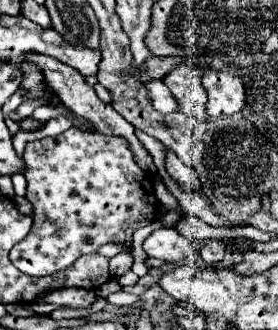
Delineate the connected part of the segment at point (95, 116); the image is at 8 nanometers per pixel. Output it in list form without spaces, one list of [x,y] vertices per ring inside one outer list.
[[[24,56],[24,60],[32,60],[32,62],[44,72],[46,84],[62,98],[62,102],[64,102],[64,106],[66,106],[68,110],[72,110],[76,116],[82,116],[82,118],[86,118],[88,122],[92,122],[92,126],[94,126],[98,132],[102,132],[102,134],[106,134],[106,136],[120,136],[120,138],[124,138],[124,140],[128,142],[128,146],[132,148],[132,154],[134,154],[136,164],[138,164],[140,168],[144,168],[144,172],[156,174],[156,166],[154,166],[154,162],[152,162],[152,156],[150,156],[150,152],[142,146],[142,142],[136,138],[132,124],[128,124],[128,120],[124,120],[122,116],[116,116],[116,110],[114,110],[110,104],[102,102],[102,100],[96,96],[94,88],[86,84],[84,76],[80,76],[80,72],[76,72],[74,68],[68,68],[68,64],[62,64],[62,62],[58,62],[58,60],[48,58],[48,56]]]

